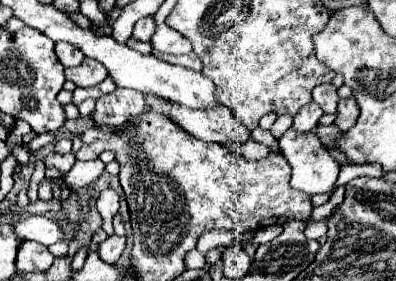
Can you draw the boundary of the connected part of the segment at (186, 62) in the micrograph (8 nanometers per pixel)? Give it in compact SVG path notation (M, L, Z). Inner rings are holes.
M153 49L153 55L161 60L165 60L170 64L180 65L195 71L200 71L203 68L200 58L194 53L191 52L187 55L173 56L170 54L163 54L155 49Z

